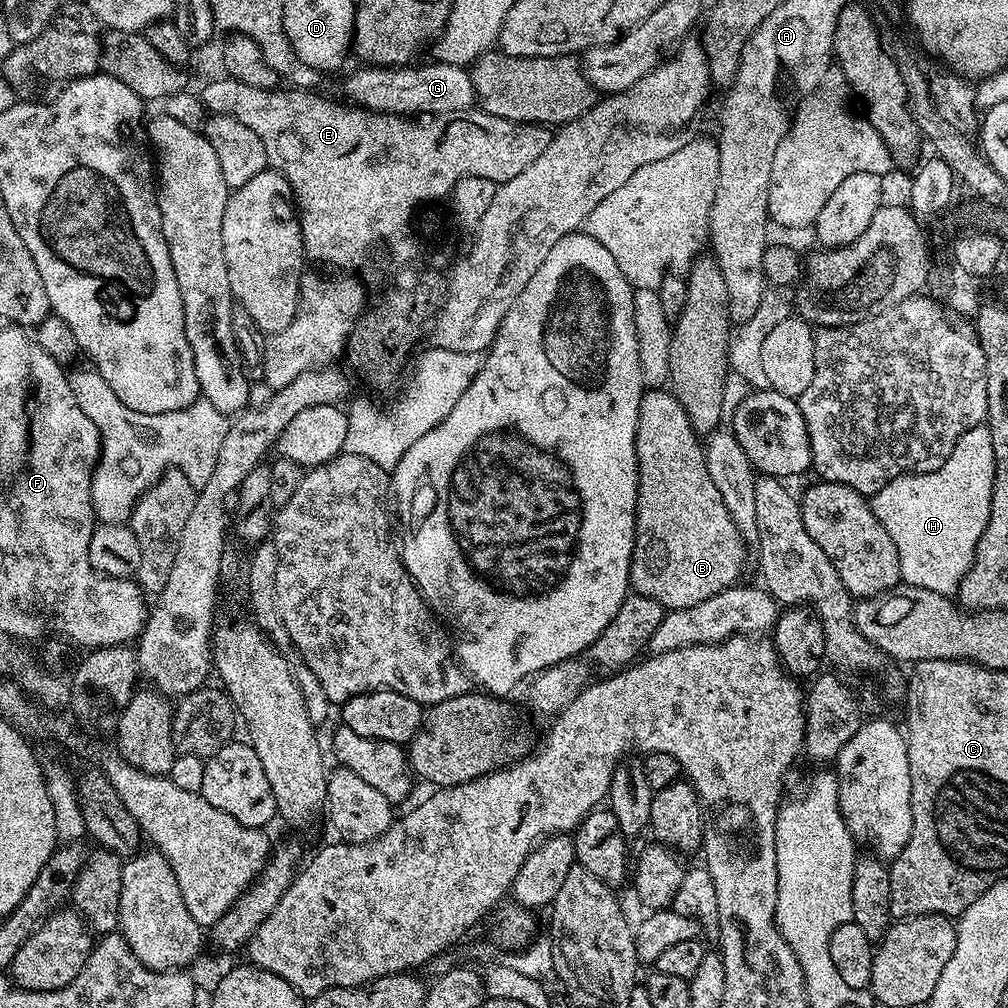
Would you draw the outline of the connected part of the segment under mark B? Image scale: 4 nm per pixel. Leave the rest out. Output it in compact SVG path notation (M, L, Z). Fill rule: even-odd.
M645 391L638 410L638 434L636 435L636 457L638 458L638 502L636 503L636 541L630 562L631 591L638 596L654 598L666 610L698 606L706 598L714 598L722 590L733 587L744 568L746 541L738 526L730 518L718 486L706 470L704 444L701 437L690 426L686 410L671 391Z

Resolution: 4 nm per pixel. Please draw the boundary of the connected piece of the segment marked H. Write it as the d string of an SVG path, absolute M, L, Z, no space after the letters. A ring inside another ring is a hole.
M984 424L974 426L954 442L954 450L946 462L933 472L918 472L894 478L882 490L871 493L870 503L874 518L886 526L886 534L894 538L898 550L898 566L903 583L918 586L922 590L934 590L938 594L951 597L957 591L962 578L976 553L976 544L986 530L990 518L992 483L996 477L994 442Z

